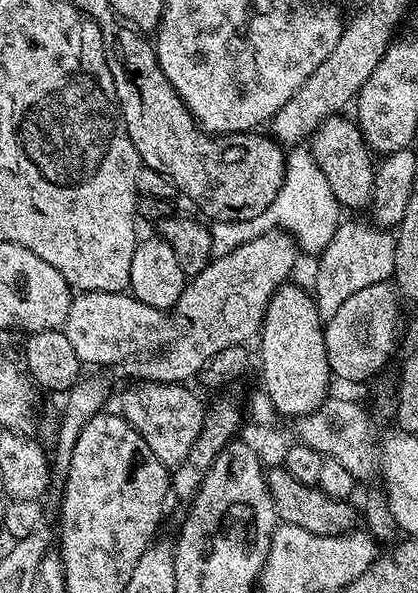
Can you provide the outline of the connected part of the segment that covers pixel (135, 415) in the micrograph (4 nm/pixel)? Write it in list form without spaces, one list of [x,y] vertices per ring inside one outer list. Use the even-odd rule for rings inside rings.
[[[145,381],[136,385],[122,395],[120,414],[143,437],[161,464],[170,469],[178,467],[202,431],[207,410],[204,401],[184,384]]]

